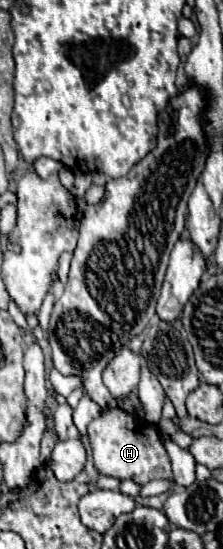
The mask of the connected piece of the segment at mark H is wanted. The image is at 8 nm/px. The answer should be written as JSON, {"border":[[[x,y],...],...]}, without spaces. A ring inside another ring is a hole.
{"border":[[[111,408],[89,422],[87,436],[93,450],[95,468],[99,470],[99,474],[123,480],[131,478],[141,486],[155,478],[171,478],[171,460],[163,446],[161,432],[157,430],[157,426],[137,416],[131,416],[121,408]]]}

